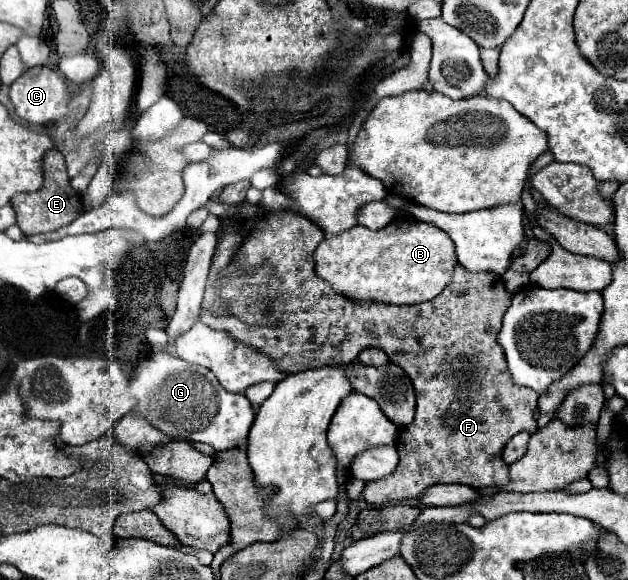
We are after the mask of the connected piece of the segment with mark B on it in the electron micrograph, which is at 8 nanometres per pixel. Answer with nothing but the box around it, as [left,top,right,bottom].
[315,218,457,304]

